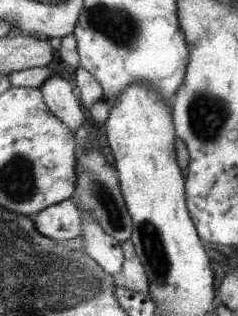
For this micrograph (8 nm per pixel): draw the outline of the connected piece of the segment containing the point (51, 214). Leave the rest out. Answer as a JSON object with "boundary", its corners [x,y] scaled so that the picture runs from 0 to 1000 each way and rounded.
{"boundary":[[[298,627],[202,652],[134,687],[155,734],[214,759],[294,769],[349,731],[349,677]]]}

